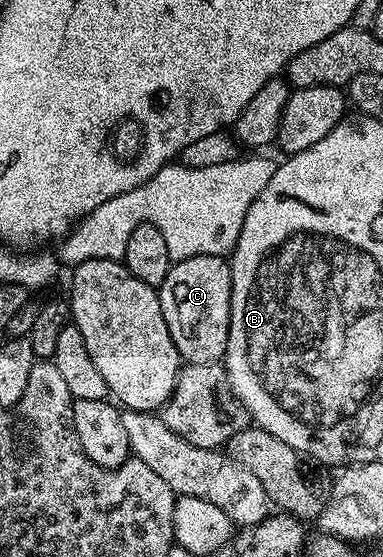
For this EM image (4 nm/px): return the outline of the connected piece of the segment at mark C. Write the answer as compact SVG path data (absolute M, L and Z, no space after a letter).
M195 256L182 262L172 263L167 272L167 280L163 280L163 284L159 287L159 293L161 295L161 307L163 308L163 320L167 320L169 335L182 359L188 364L221 362L227 352L227 336L229 335L229 321L231 320L231 272L229 271L229 262L222 256Z

